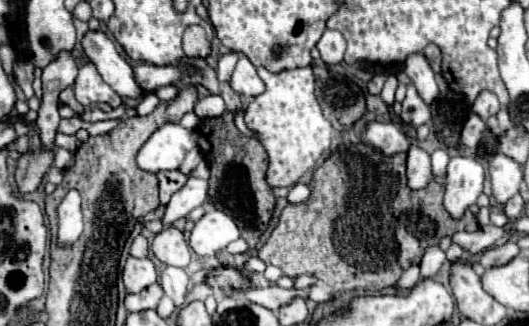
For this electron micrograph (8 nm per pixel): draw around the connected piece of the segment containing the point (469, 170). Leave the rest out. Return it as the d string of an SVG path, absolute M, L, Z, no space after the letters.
M466 156L450 158L446 172L446 196L444 206L452 214L452 218L462 218L468 206L476 202L482 194L484 182L484 166Z

